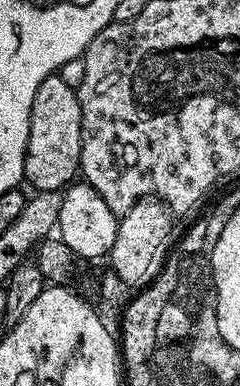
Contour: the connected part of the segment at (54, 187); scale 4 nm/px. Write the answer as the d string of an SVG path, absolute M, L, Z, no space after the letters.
M58 74L45 78L45 82L41 82L41 86L37 86L37 94L33 94L33 106L29 114L29 142L27 143L27 153L25 154L25 166L23 167L24 181L29 185L32 184L32 189L35 192L59 192L66 189L68 185L76 179L79 172L79 155L81 154L81 106L79 105L79 93L76 89L70 88Z

